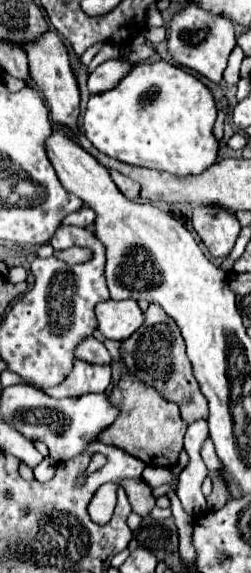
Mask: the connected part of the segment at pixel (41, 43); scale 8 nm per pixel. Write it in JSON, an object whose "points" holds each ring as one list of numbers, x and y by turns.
{"points":[[46,31,42,33,38,39,32,41,24,41,22,43,26,55,28,55,28,67,30,67,30,79,34,81,34,85,44,93,46,105,50,109,50,117,54,123,62,123,66,127,76,129,76,121,78,121,78,113,80,113,80,93,78,93,78,85,76,85,76,77,70,69,70,59,68,59,68,51,62,45,60,37,54,31]]}

